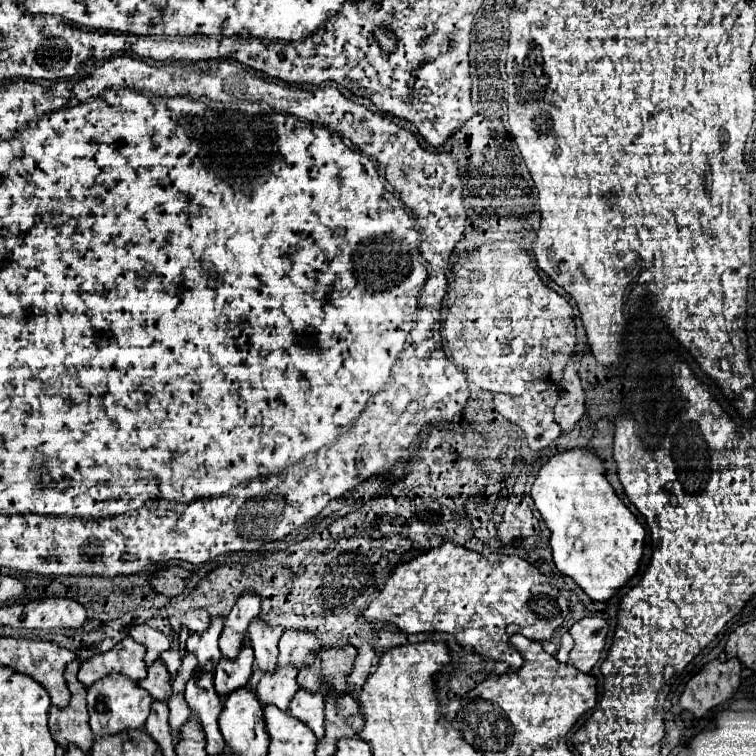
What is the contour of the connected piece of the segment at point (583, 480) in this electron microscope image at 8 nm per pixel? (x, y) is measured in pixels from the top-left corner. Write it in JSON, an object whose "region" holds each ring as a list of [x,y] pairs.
{"region":[[[571,448],[551,456],[535,478],[531,498],[551,530],[557,570],[573,578],[593,600],[609,600],[635,574],[643,556],[645,530],[615,494],[595,450]]]}

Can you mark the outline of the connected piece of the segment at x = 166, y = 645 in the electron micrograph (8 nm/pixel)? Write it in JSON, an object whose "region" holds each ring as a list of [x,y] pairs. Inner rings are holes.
{"region":[[[147,624],[133,626],[129,630],[129,634],[131,634],[131,638],[135,642],[139,642],[139,644],[143,644],[147,648],[147,654],[145,654],[145,664],[147,666],[151,666],[161,656],[161,652],[165,652],[165,650],[171,648],[171,640],[165,634],[149,628]]]}

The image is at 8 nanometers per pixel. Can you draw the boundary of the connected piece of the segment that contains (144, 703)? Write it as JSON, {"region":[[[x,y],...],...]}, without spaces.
{"region":[[[113,676],[107,680],[97,682],[97,686],[91,686],[87,690],[87,706],[91,714],[91,732],[95,738],[101,736],[111,736],[111,734],[121,734],[129,730],[143,730],[147,716],[151,712],[153,700],[145,690],[139,690],[135,682],[127,682],[127,678]]]}

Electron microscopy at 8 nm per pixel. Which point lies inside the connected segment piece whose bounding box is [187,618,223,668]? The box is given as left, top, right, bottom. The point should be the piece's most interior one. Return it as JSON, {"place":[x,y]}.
{"place":[203,646]}

